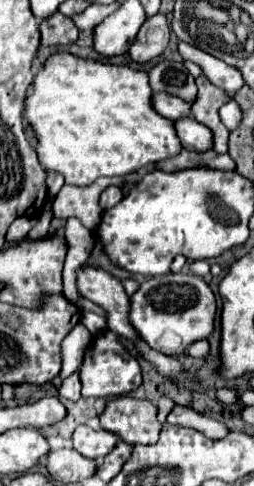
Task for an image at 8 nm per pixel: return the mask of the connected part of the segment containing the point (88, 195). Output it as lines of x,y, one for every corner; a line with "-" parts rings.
101,177
93,181
93,185
81,189
73,185
63,185
61,191
57,193
53,201
53,217
67,221
69,217
77,217
87,229
95,229
101,217
101,207
99,207
99,195
107,185
117,185
123,187
121,177

